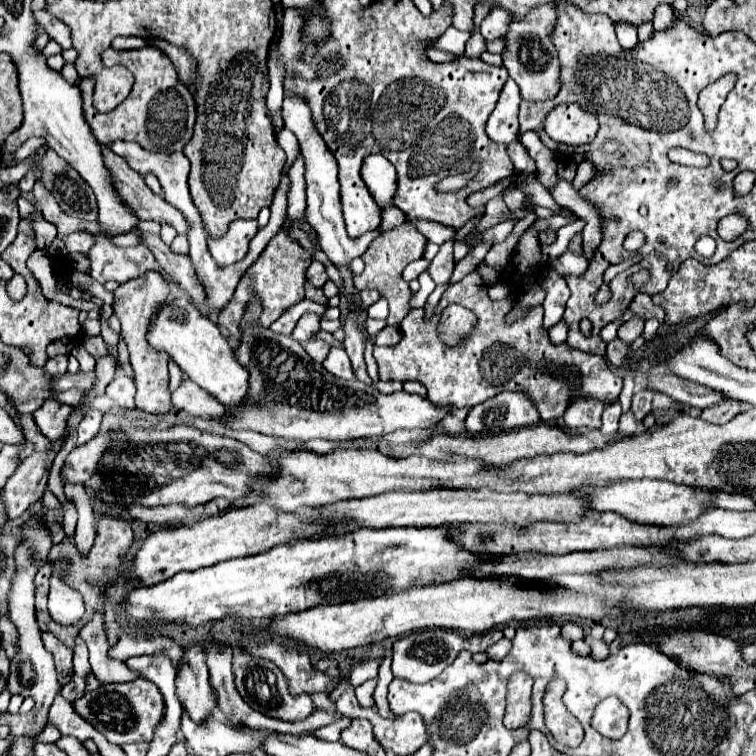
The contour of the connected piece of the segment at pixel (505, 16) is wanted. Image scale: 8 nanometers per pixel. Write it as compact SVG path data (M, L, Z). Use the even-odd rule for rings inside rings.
M492 10L484 22L480 24L480 34L486 40L496 40L496 38L504 38L504 34L508 32L508 26L512 24L512 14L508 10Z

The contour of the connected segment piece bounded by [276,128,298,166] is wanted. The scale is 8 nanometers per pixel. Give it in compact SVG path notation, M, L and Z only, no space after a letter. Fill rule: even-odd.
M282 128L282 130L276 134L276 140L278 140L278 144L282 146L282 150L284 150L286 156L288 156L286 166L292 166L294 160L296 160L296 154L298 154L298 140L296 140L296 136L294 136L290 130L284 130L284 128Z

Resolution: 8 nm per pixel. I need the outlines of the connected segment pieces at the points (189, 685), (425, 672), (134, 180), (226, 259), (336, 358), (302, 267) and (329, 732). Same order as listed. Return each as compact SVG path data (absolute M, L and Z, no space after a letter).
M198 644L184 650L184 660L176 678L176 694L194 722L202 722L212 714L216 698L212 696L208 668L204 664L204 654Z
M430 628L430 630L420 630L420 632L412 632L408 636L402 636L394 642L394 662L392 662L392 672L396 678L404 678L408 682L430 682L432 678L436 678L450 662L454 662L454 658L458 656L458 652L468 650L468 652L486 652L488 646L492 646L494 642L498 642L502 638L502 630L500 628L492 628L484 634L474 634L474 636L464 636L452 630L444 630L444 628Z
M120 156L110 158L110 170L114 174L114 184L122 194L124 202L136 212L140 220L154 220L160 224L170 224L178 230L178 234L188 232L188 222L184 216L170 206L162 196L156 196L146 184L140 174L136 174Z
M234 220L228 232L222 238L210 238L208 248L218 266L230 266L240 262L248 252L248 242L256 236L258 222L256 220Z
M332 348L328 358L324 360L324 368L334 374L336 378L342 378L342 380L354 380L354 370L352 370L352 364L346 356L346 350L342 348Z
M286 228L280 230L280 234L276 234L276 238L272 238L272 242L264 248L260 258L246 270L246 274L242 276L242 280L236 286L236 292L234 292L232 300L224 306L222 314L218 316L218 322L226 328L226 332L228 332L227 340L233 349L237 349L240 343L240 336L242 336L240 334L242 332L240 324L242 324L242 316L246 312L248 302L258 296L258 300L262 304L262 314L258 318L258 326L270 328L270 324L280 314L284 314L284 310L288 310L290 306L294 306L296 302L300 302L304 298L306 271L310 262L312 262L310 254L288 238Z
M345 717L335 723L330 724L330 726L324 726L324 728L320 728L320 730L316 730L314 734L318 736L318 738L324 738L324 740L330 740L330 742L336 742L336 740L340 740L340 734L345 728L350 726L350 718Z

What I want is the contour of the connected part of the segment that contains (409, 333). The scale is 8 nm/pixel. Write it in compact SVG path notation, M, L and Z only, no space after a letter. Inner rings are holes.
M472 270L458 284L448 286L432 318L424 316L424 308L412 310L400 322L402 340L396 346L374 346L380 380L418 380L426 386L432 402L454 408L472 408L506 390L526 392L536 404L540 418L546 422L562 418L574 398L612 402L620 396L622 378L610 370L604 356L588 352L574 354L576 350L566 344L554 346L548 338L548 330L542 326L542 308L530 308L524 318L508 324L506 316L518 304L518 292L514 292L512 298L490 300L486 288L486 280L478 274L478 270ZM454 302L478 314L478 326L460 348L448 348L436 336L440 312Z

